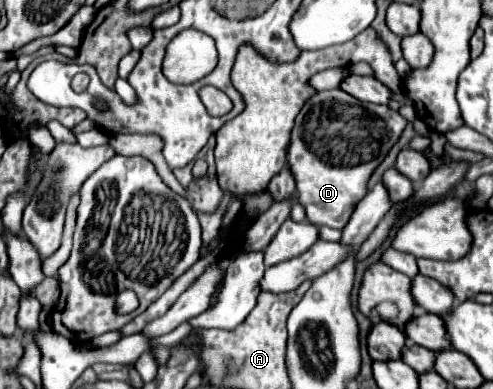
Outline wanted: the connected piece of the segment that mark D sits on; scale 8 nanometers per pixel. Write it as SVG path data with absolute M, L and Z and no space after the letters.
M342 89L320 91L314 97L310 97L306 101L306 107L302 107L302 111L296 117L290 151L288 151L288 167L296 179L298 201L306 207L306 219L318 227L326 225L332 229L344 229L356 203L368 191L370 175L380 165L380 161L384 161L388 151L396 145L406 125L408 121L398 111L392 111L388 105L368 103L364 107Z

